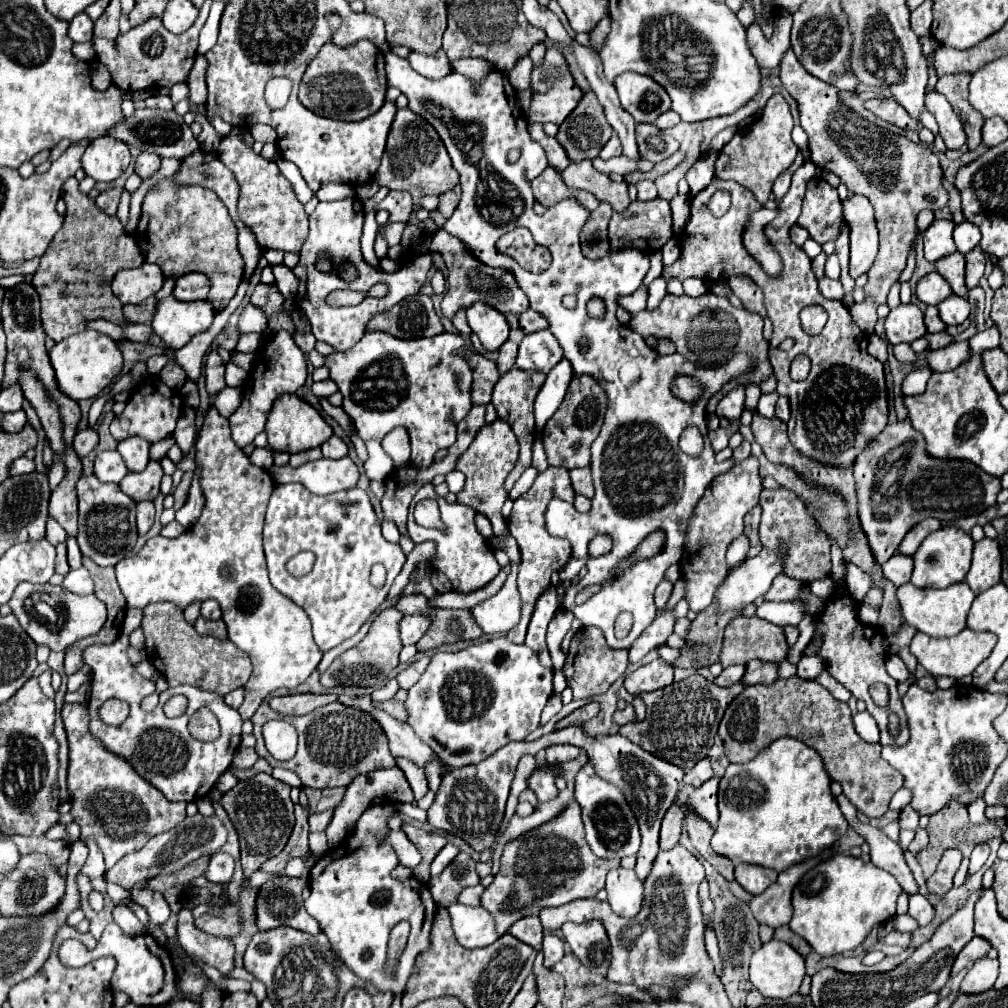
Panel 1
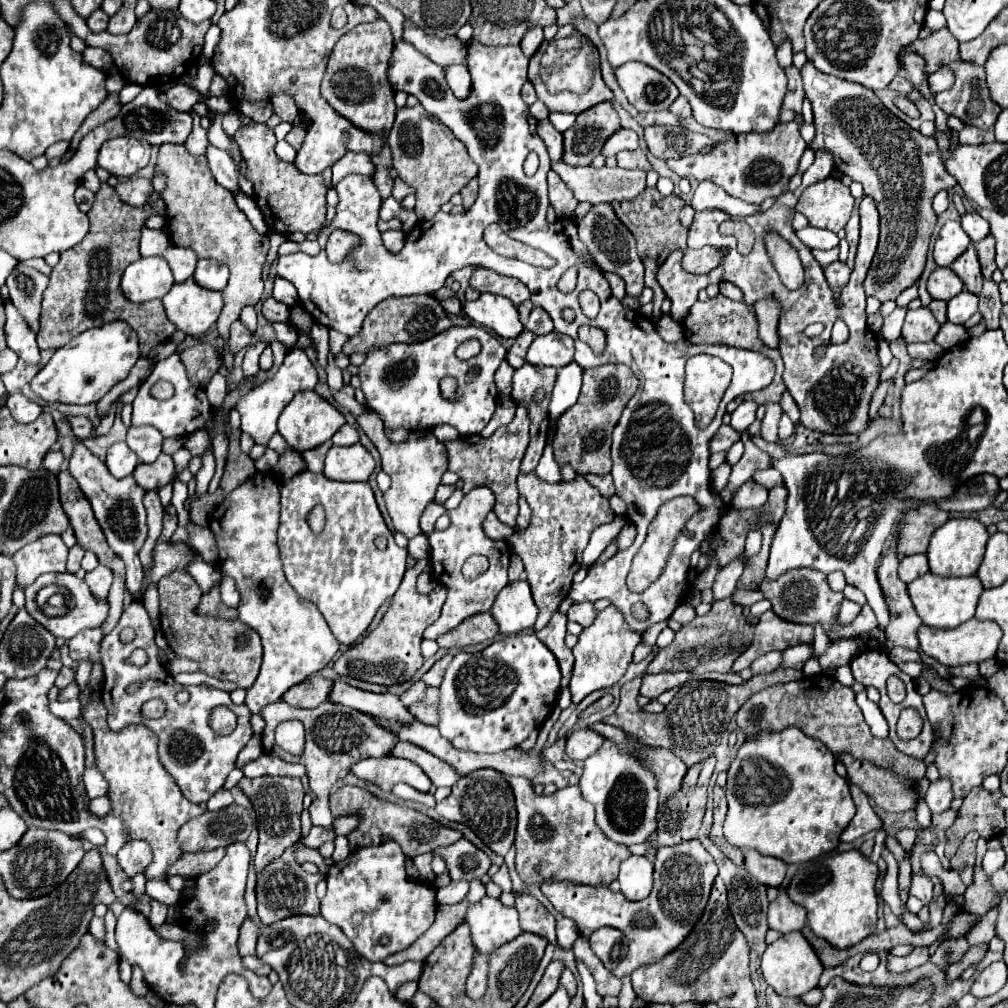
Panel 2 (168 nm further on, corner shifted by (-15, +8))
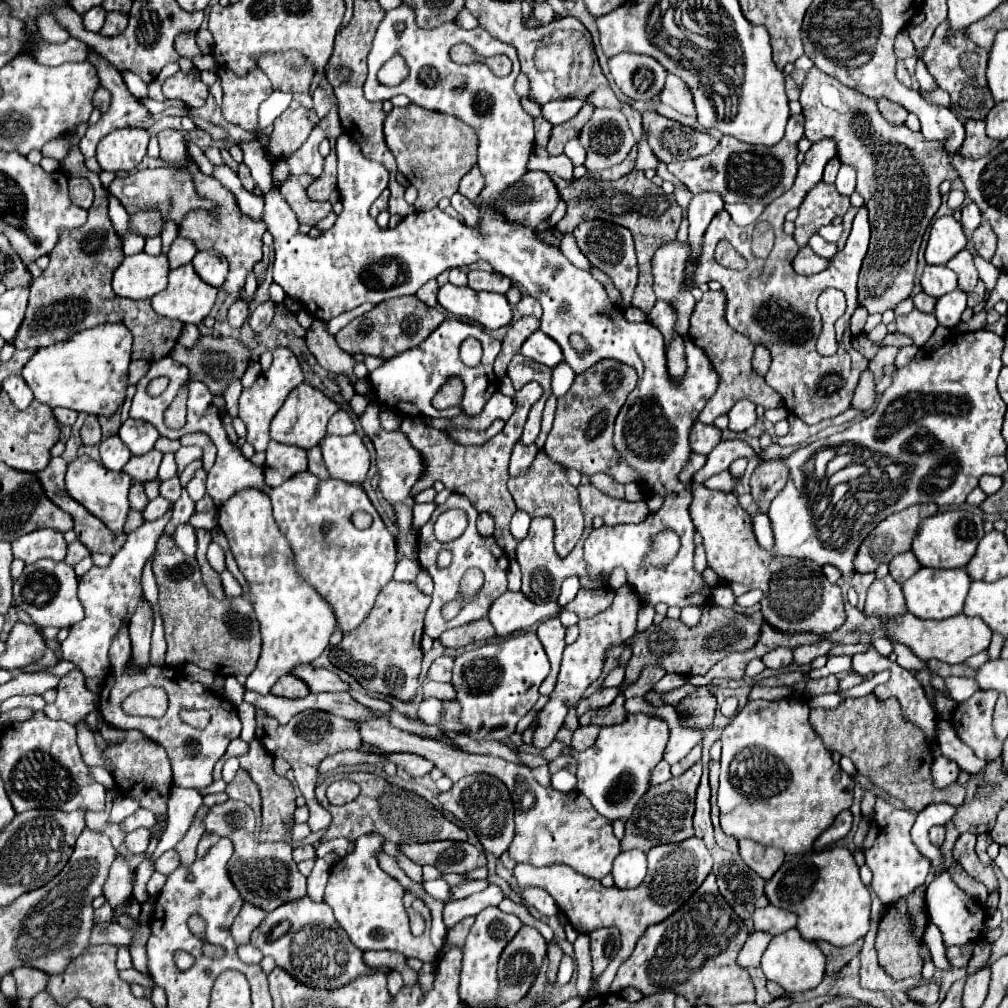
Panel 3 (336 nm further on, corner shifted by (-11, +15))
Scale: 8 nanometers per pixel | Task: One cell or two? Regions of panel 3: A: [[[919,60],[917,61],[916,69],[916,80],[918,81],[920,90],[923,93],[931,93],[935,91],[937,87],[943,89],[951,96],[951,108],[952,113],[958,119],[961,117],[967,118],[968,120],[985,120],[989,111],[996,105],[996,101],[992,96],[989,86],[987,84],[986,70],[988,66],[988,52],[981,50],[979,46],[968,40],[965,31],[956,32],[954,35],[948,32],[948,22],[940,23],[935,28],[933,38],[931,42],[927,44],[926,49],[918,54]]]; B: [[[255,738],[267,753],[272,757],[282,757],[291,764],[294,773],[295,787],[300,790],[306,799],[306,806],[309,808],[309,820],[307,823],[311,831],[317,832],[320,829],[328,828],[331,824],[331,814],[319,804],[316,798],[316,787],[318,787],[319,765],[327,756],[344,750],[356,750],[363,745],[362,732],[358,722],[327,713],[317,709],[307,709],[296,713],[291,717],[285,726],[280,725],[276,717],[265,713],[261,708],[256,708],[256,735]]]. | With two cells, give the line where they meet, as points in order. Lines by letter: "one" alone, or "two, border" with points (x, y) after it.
A: two, border (919, 58), (927, 72), (938, 86)
B: one

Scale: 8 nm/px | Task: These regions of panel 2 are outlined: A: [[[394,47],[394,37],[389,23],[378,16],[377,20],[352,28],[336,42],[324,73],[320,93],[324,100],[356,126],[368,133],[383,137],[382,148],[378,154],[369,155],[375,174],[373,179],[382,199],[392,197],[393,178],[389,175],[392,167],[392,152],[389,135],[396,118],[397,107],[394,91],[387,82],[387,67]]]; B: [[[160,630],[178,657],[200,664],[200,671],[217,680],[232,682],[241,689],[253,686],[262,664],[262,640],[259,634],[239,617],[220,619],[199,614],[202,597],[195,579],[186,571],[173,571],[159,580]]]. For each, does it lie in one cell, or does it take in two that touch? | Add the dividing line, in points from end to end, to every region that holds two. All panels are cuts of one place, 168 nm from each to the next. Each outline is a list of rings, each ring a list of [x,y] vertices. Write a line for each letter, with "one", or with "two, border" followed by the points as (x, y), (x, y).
A: one
B: one

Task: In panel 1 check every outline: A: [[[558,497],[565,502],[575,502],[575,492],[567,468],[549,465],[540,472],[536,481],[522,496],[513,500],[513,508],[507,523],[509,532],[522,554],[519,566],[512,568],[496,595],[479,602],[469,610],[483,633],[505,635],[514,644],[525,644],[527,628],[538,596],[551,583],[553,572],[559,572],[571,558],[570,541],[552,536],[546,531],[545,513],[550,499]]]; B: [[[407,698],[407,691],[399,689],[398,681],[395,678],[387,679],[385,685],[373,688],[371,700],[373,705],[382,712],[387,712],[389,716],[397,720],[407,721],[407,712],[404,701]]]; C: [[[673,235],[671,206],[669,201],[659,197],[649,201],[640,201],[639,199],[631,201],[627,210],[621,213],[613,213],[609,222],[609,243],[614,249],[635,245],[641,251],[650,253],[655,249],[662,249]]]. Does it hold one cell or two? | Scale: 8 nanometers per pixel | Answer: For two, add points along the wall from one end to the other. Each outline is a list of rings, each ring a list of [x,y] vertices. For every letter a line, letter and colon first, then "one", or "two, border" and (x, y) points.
A: two, border (517, 570), (516, 589), (518, 592), (520, 614), (517, 623), (504, 634)
B: two, border (399, 689), (388, 699), (373, 702)
C: one

